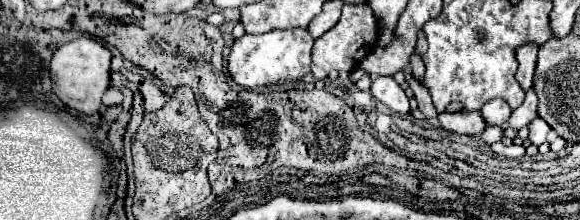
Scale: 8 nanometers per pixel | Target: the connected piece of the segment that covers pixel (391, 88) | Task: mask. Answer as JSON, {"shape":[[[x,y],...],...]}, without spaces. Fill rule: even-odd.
{"shape":[[[389,75],[375,77],[371,85],[371,93],[375,99],[379,99],[383,105],[387,105],[391,111],[407,115],[409,113],[409,97],[405,89]]]}

